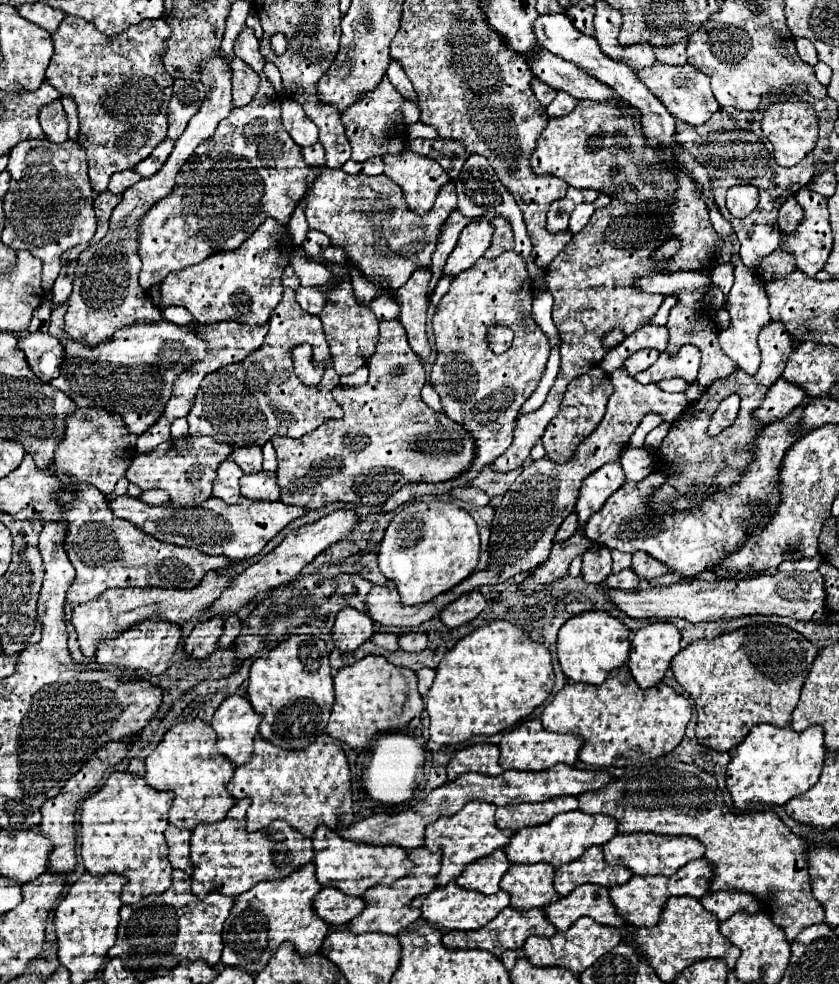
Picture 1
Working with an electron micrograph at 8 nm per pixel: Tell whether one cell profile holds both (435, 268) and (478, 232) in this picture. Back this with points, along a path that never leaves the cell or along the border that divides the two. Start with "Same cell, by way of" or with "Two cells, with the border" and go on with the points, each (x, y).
Two cells, with the border (443, 277), (442, 270), (444, 269), (445, 261), (456, 247), (462, 230), (468, 224), (479, 222), (481, 217)

